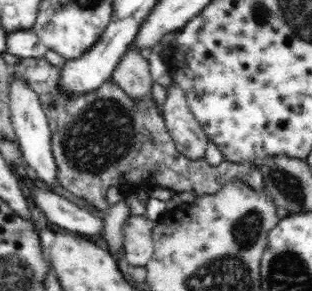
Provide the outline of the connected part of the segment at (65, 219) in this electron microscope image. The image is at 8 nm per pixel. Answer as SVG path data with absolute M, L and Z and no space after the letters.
M40 189L34 190L32 194L35 205L49 222L90 238L95 238L104 230L102 218L72 201L67 201L65 195Z

